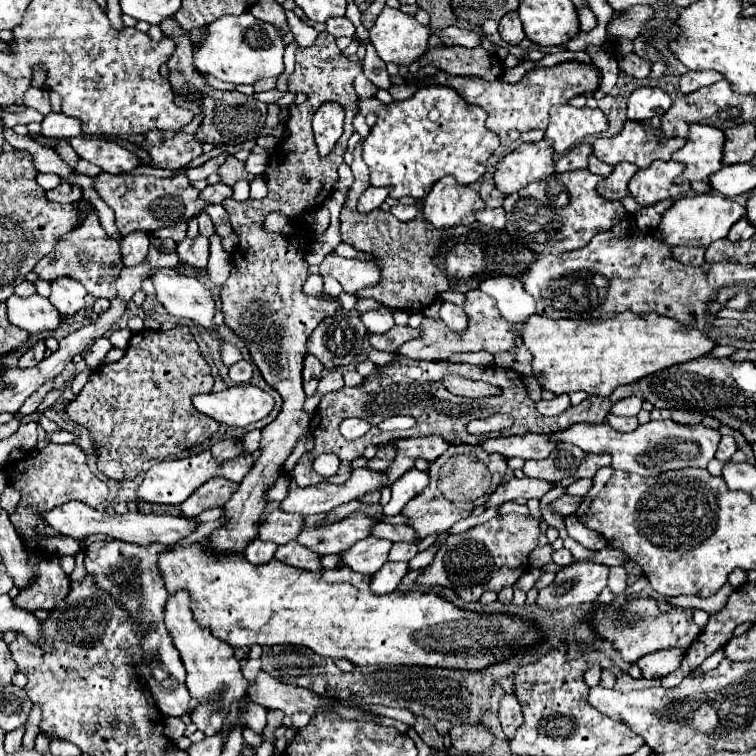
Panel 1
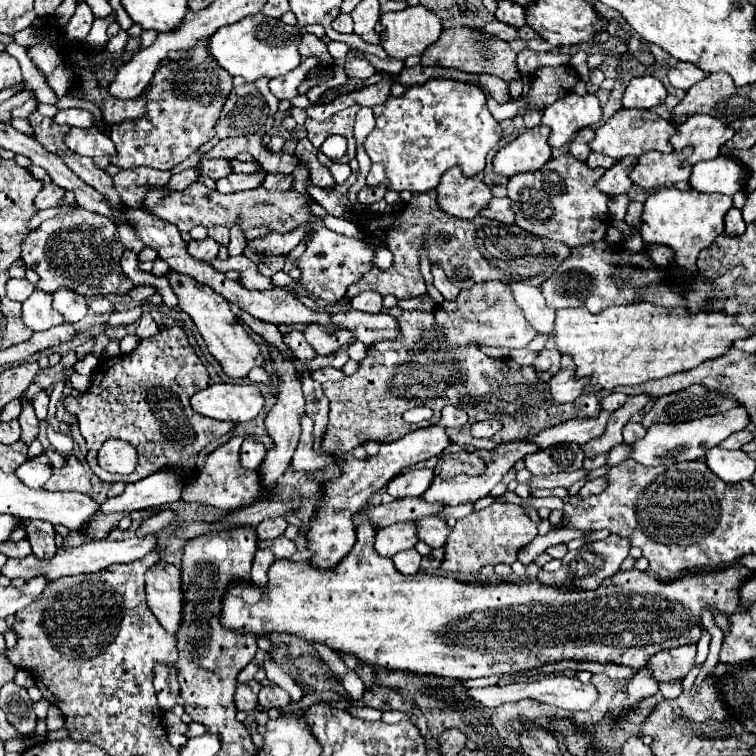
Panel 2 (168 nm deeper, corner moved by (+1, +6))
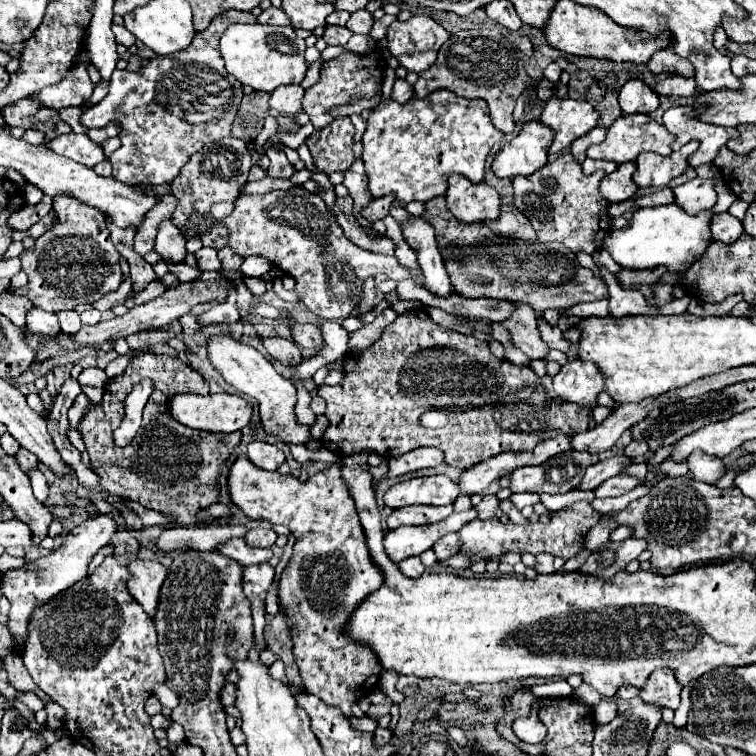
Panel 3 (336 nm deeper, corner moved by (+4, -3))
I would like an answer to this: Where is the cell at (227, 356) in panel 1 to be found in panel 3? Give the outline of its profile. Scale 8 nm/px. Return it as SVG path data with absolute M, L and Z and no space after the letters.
M220 329L220 333L212 335L206 341L206 351L208 351L208 359L212 361L212 367L224 377L224 381L228 385L232 385L240 393L254 397L258 401L260 419L268 433L276 435L284 443L306 443L310 439L310 429L296 423L296 415L294 415L296 389L294 389L294 385L288 379L284 379L258 349L236 341L230 333L224 333Z

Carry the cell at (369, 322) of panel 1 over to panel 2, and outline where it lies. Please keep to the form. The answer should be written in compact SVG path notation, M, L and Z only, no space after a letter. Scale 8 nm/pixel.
M361 292L351 300L351 306L361 310L361 312L369 312L369 314L377 314L381 310L381 294L377 292Z

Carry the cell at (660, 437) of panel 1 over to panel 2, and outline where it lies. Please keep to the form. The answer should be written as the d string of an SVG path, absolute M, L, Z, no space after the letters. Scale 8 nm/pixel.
M743 406L731 408L731 410L721 412L721 414L703 416L699 420L691 420L691 422L655 424L647 430L647 436L643 440L633 444L635 450L631 452L631 458L637 460L643 466L659 466L659 464L675 464L675 462L685 462L685 460L697 460L697 458L703 458L709 448L717 446L719 442L729 438L733 432L739 432L739 430L747 428L749 424L751 424L749 414L745 414Z

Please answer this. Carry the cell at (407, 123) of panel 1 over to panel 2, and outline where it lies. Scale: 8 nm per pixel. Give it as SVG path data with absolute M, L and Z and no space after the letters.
M429 80L425 84L417 84L407 88L407 92L399 98L387 98L385 104L373 108L377 126L369 134L365 142L365 152L371 158L371 170L367 176L369 186L381 186L383 182L389 184L389 190L395 192L429 192L437 188L439 178L451 166L461 166L465 176L475 176L483 172L487 152L501 140L503 128L487 110L485 94L471 84L457 82L457 80Z

